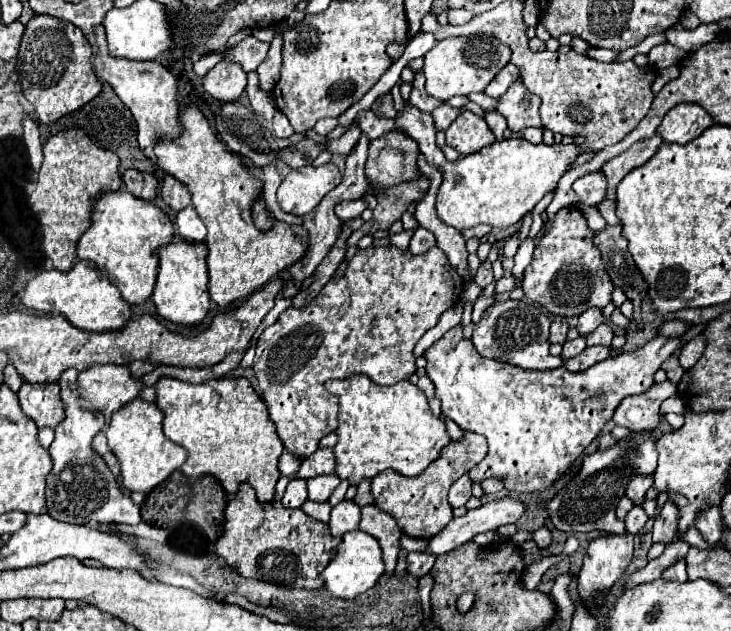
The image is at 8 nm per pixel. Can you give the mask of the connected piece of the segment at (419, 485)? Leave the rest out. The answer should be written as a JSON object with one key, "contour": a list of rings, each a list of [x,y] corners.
{"contour":[[[465,432],[465,438],[461,442],[449,444],[449,448],[441,452],[441,460],[433,462],[421,476],[415,476],[413,480],[405,480],[405,476],[397,476],[397,472],[381,472],[381,476],[375,476],[371,480],[371,494],[375,498],[375,506],[391,514],[397,520],[403,534],[413,538],[435,536],[453,518],[451,506],[447,502],[447,492],[451,484],[459,476],[467,474],[477,462],[481,462],[485,454],[487,454],[485,438],[473,432]]]}

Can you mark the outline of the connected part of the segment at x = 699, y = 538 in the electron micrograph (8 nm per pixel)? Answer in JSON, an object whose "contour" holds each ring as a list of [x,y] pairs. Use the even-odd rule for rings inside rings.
{"contour":[[[695,525],[691,526],[689,530],[683,536],[683,539],[691,544],[691,546],[696,546],[700,549],[709,549],[710,546],[707,544],[702,534],[695,528]]]}

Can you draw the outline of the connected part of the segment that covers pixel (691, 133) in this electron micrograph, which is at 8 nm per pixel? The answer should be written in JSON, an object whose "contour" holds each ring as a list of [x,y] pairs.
{"contour":[[[685,102],[665,114],[661,126],[657,128],[657,134],[661,134],[665,142],[685,144],[701,136],[709,126],[713,126],[713,120],[705,112],[705,108],[693,102]]]}

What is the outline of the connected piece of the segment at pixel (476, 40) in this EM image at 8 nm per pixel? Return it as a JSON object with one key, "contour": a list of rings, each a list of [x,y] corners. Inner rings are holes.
{"contour":[[[453,36],[439,40],[425,56],[425,90],[437,100],[449,100],[451,96],[467,96],[471,92],[483,92],[485,86],[497,76],[497,72],[509,62],[511,50],[493,36]]]}

